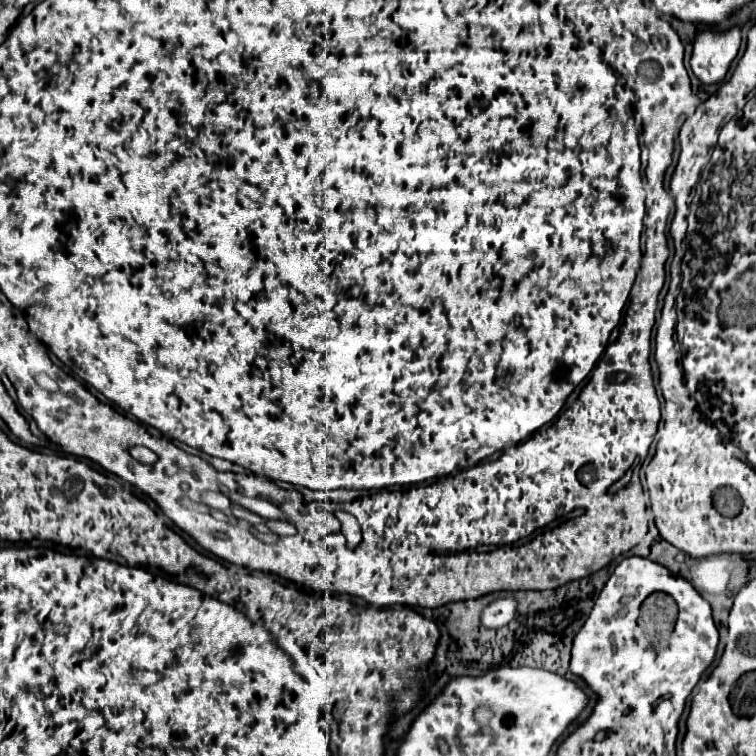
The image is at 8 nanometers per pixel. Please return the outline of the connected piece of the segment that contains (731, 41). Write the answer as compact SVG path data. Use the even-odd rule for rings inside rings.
M739 26L729 28L727 32L703 30L693 42L691 70L703 84L721 82L735 60L741 46Z

